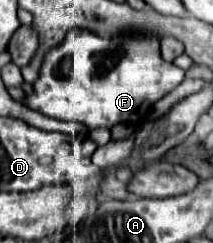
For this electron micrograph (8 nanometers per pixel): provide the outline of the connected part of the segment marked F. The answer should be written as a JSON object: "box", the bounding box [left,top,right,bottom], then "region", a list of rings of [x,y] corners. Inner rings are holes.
{"box":[23,31,185,129],"region":[[[69,31],[63,45],[55,47],[43,61],[33,93],[23,97],[23,105],[61,121],[79,121],[89,129],[113,127],[117,123],[139,123],[149,109],[173,91],[185,77],[185,71],[167,63],[159,55],[155,35],[139,39],[99,39],[91,31]]]}

